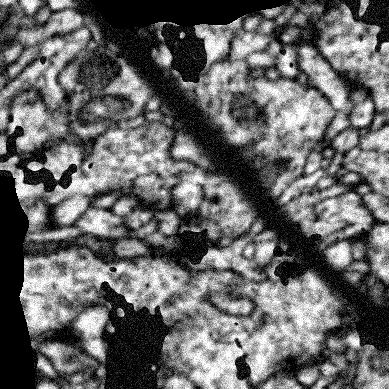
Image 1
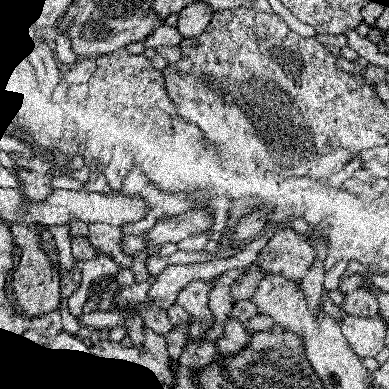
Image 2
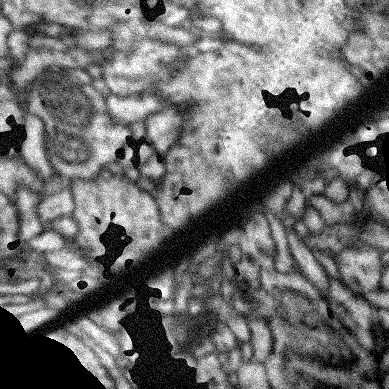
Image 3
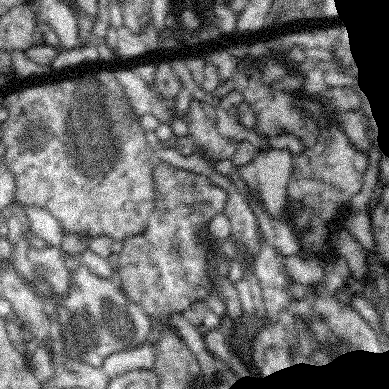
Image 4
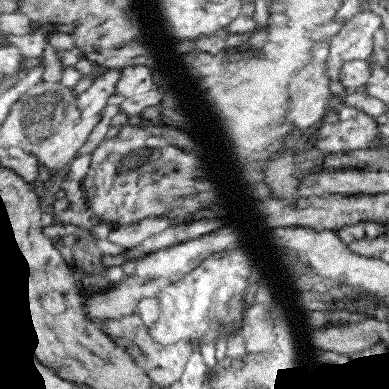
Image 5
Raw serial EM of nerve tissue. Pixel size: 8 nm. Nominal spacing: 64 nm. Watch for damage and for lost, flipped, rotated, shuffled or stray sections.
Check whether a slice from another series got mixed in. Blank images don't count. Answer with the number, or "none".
none

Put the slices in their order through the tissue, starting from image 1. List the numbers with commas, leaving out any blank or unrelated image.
1, 4, 3, 2, 5

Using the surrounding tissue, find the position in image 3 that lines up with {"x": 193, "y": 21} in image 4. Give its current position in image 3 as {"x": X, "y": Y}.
{"x": 332, "y": 214}

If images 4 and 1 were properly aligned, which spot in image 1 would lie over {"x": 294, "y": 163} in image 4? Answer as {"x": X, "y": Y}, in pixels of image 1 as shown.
{"x": 245, "y": 322}

